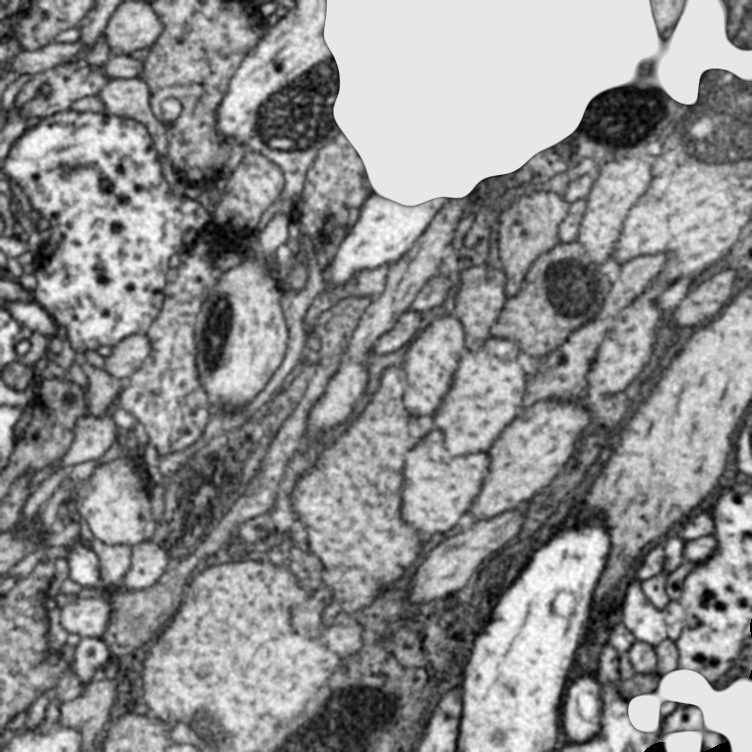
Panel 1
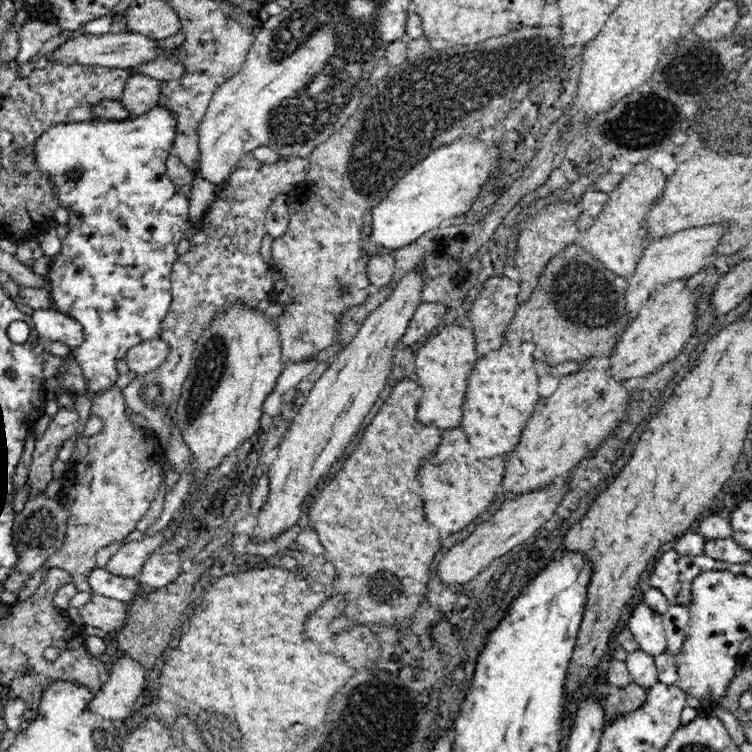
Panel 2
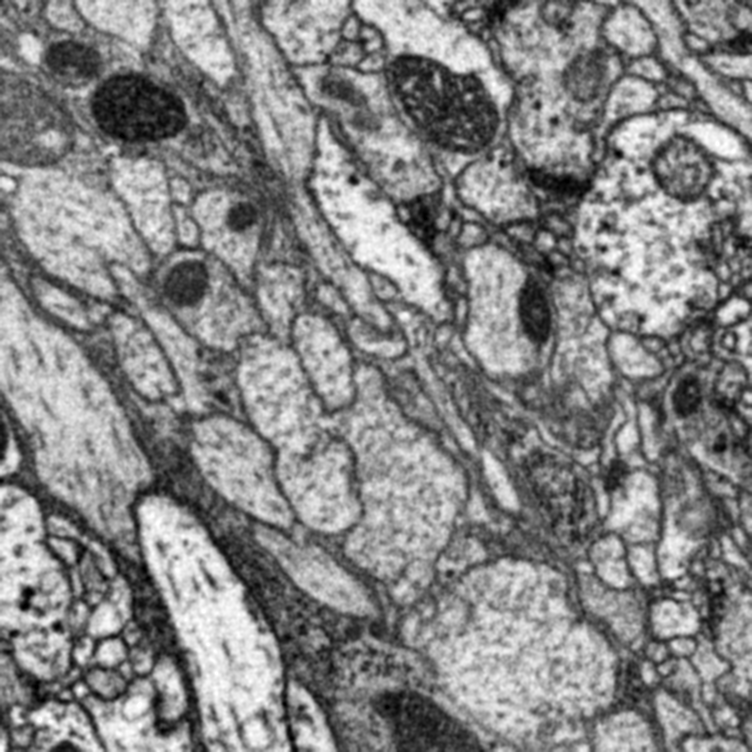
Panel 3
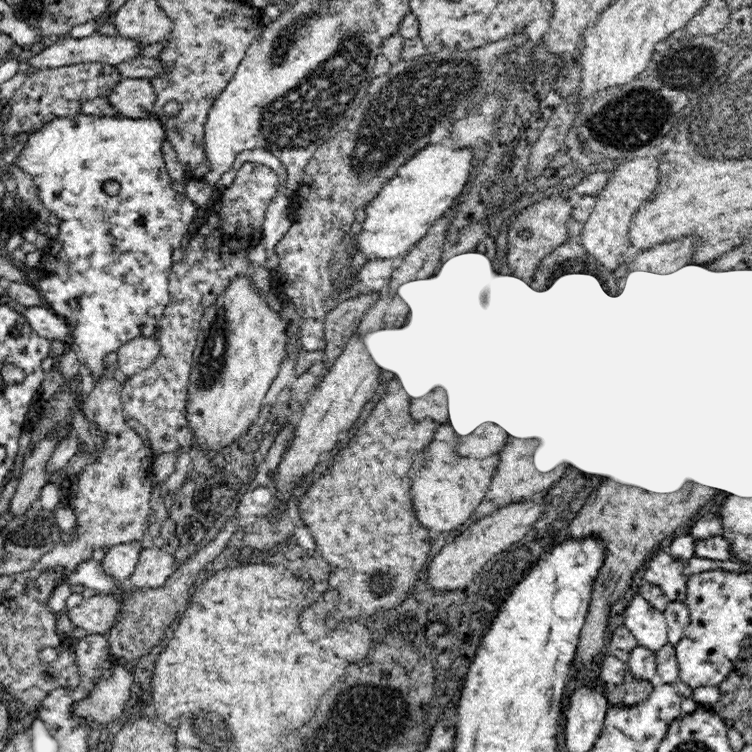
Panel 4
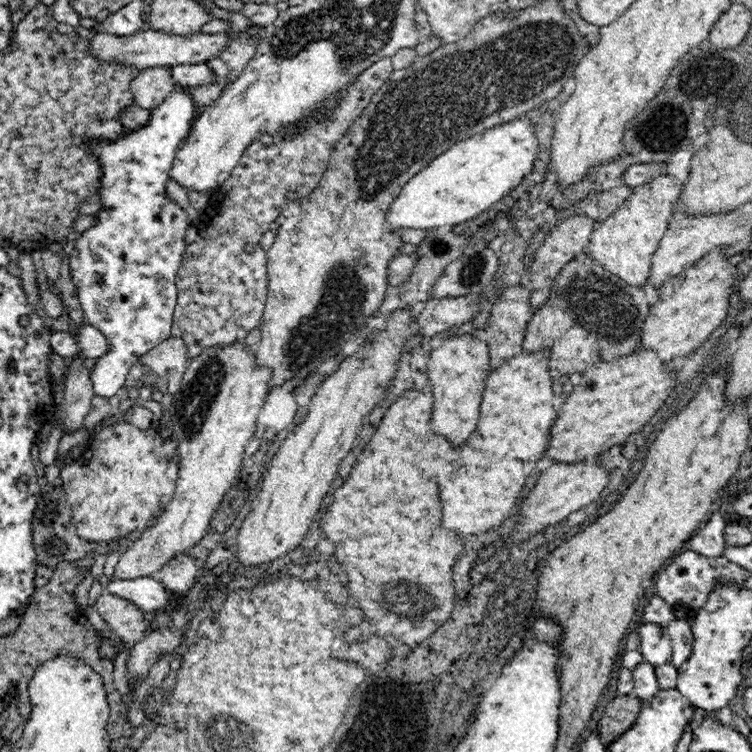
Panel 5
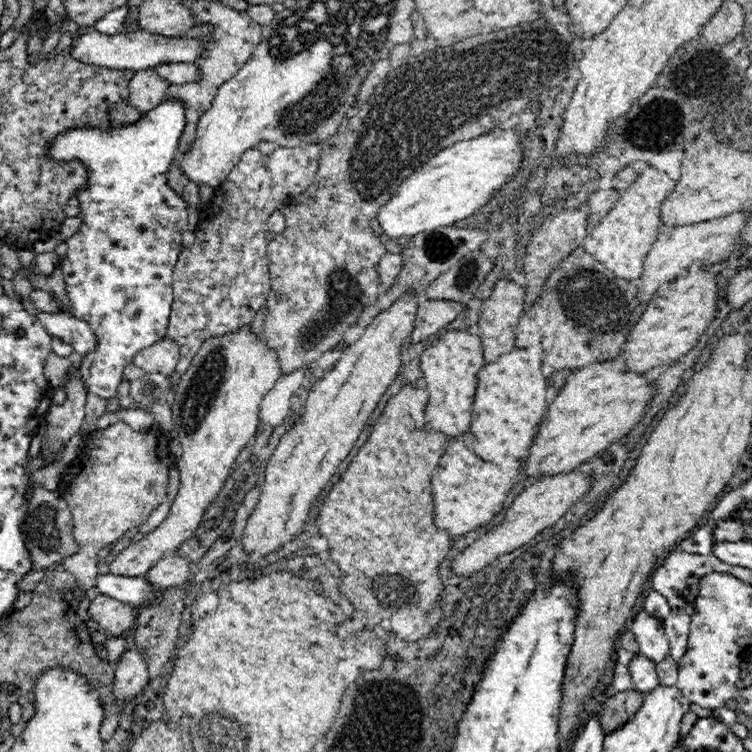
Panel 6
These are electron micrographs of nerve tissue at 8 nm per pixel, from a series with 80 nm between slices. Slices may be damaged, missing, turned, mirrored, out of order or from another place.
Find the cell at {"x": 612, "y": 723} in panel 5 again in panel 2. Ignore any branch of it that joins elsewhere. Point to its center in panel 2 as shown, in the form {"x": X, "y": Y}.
{"x": 624, "y": 701}

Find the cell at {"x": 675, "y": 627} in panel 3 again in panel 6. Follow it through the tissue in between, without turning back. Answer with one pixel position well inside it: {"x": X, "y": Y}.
{"x": 117, "y": 618}

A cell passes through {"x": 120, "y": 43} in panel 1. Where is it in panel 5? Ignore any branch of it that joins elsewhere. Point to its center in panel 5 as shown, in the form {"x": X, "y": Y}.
{"x": 173, "y": 13}

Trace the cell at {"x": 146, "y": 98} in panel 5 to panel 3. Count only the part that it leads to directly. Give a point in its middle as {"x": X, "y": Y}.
{"x": 629, "y": 96}

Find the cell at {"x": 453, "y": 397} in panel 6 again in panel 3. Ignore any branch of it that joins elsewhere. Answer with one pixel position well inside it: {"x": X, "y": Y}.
{"x": 322, "y": 353}

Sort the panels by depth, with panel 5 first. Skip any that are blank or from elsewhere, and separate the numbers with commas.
5, 6, 2, 4, 1, 3

